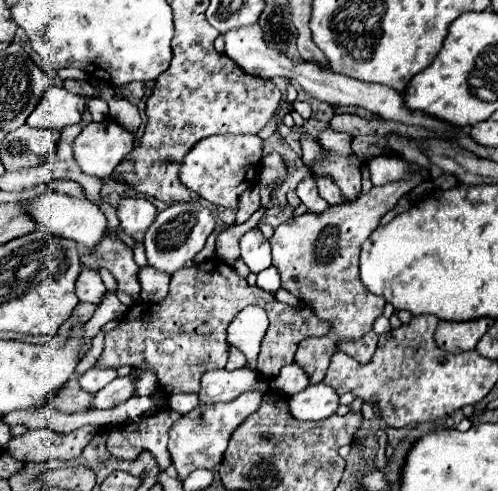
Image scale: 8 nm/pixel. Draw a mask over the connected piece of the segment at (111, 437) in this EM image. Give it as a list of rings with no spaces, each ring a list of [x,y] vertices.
[[[118,427],[106,433],[106,447],[118,459],[134,461],[142,451],[152,453],[160,471],[164,471],[172,461],[166,449],[170,429],[158,427]]]

